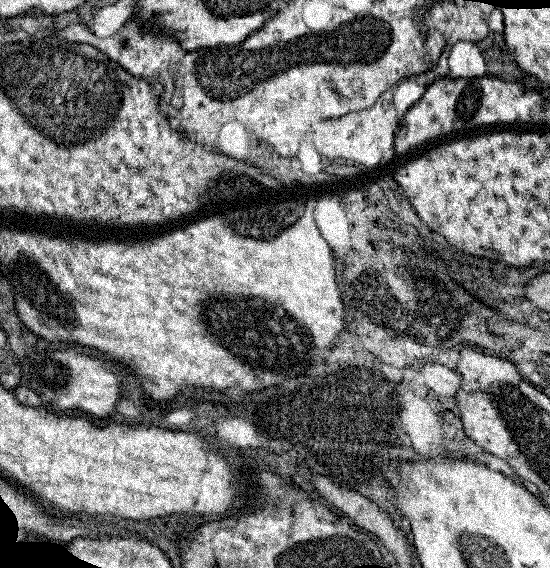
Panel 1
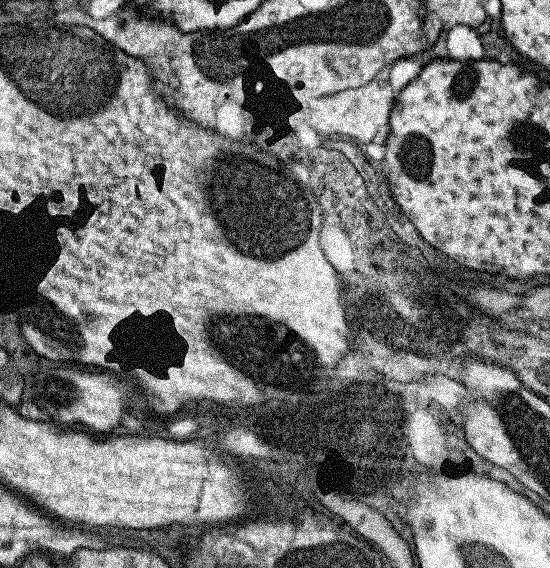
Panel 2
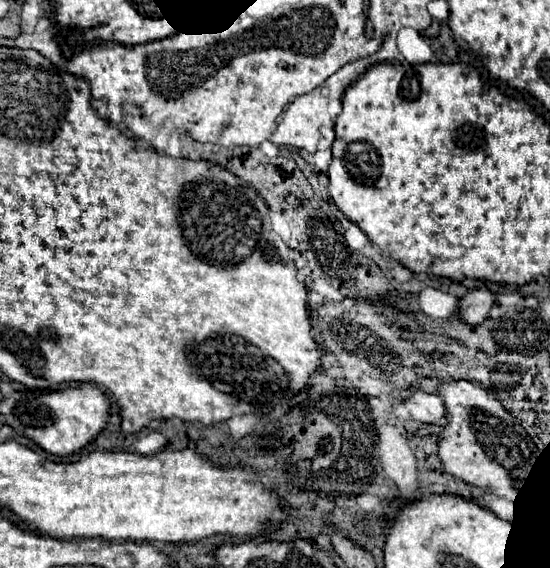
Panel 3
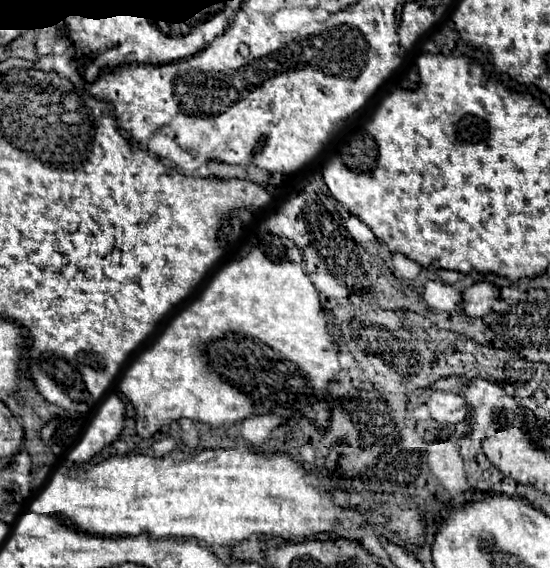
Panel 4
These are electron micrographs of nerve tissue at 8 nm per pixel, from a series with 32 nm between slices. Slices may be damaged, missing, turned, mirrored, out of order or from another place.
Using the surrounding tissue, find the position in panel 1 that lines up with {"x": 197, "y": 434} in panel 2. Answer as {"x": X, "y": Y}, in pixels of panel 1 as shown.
{"x": 195, "y": 424}

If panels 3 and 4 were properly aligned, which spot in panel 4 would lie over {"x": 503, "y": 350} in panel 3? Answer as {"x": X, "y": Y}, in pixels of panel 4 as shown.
{"x": 515, "y": 343}

